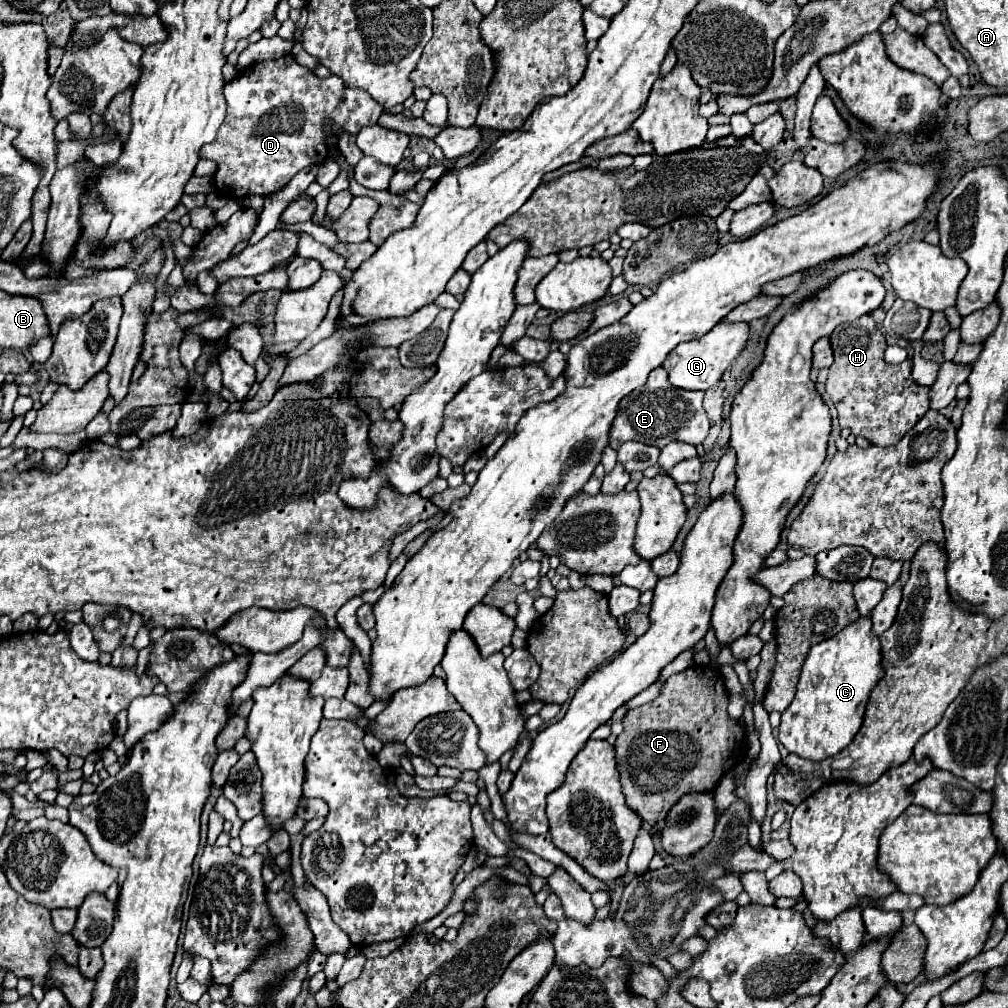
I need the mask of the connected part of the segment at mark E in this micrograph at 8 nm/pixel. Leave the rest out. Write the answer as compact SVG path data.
M657 367L649 373L647 383L641 389L635 389L627 397L623 397L617 417L613 421L609 445L619 449L625 441L639 441L653 447L665 447L671 441L683 441L691 445L699 445L709 435L709 419L703 409L703 391L687 391L677 389L669 383L665 367Z

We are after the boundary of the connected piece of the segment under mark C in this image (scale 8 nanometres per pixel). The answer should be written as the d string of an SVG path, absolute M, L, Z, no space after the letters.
M859 617L829 641L813 645L799 677L793 703L781 713L779 741L789 751L809 761L837 755L857 735L867 697L881 679L881 645L871 635L869 617Z

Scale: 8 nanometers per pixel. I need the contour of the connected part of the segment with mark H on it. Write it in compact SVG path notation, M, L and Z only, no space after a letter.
M871 315L839 325L831 333L831 347L835 361L829 367L825 387L837 407L839 425L849 427L855 437L863 435L871 445L895 445L929 411L931 387L923 387L913 381L913 361L889 365L883 359L887 341Z

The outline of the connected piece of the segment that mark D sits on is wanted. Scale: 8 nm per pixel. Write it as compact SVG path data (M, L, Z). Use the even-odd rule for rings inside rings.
M293 55L249 65L237 75L237 79L229 81L223 87L223 95L227 101L225 121L219 127L217 139L209 145L203 145L201 159L211 159L217 163L213 183L229 199L243 199L247 195L269 197L275 191L283 189L303 167L323 163L327 155L327 143L319 125L323 117L331 117L335 125L343 125L343 129L349 133L359 133L363 127L375 125L383 113L383 107L377 105L377 101L373 101L373 97L363 89L345 87L343 79L337 75L319 79L313 71L297 65L297 61L293 61Z

